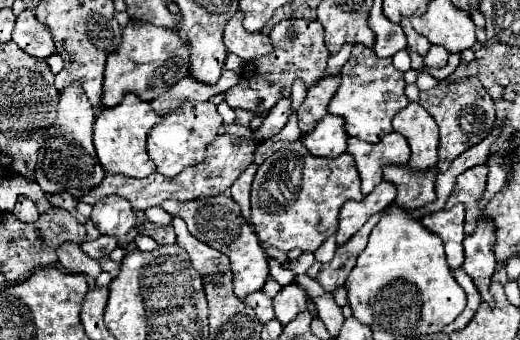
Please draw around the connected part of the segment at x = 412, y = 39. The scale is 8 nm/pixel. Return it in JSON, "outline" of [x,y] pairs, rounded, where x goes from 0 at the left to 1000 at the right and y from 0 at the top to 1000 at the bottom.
{"outline":[[[775,53],[775,59],[771,59],[771,82],[775,82],[779,106],[783,106],[783,129],[787,129],[798,153],[806,153],[810,165],[817,165],[817,147],[825,147],[825,135],[829,135],[825,118],[821,118],[813,100],[802,100],[802,94],[794,88],[787,53]]]}

